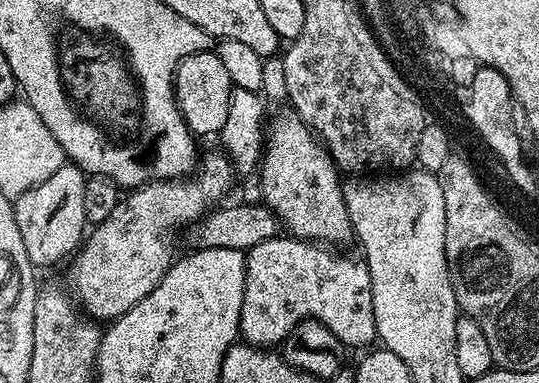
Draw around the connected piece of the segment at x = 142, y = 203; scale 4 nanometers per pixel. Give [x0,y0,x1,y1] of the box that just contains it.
[67,153,232,321]

